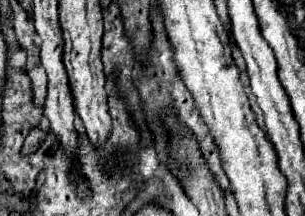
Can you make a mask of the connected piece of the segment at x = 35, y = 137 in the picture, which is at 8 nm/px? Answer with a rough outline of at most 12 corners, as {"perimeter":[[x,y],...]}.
{"perimeter":[[33,128],[23,144],[23,154],[33,154],[49,130]]}

